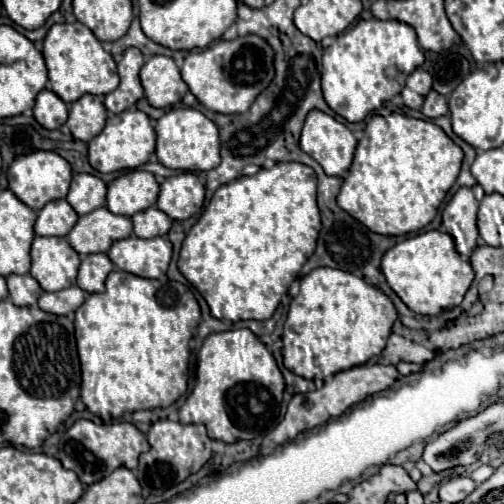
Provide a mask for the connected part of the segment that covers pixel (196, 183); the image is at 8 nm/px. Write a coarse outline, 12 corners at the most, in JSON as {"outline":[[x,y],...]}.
{"outline":[[192,172],[166,178],[156,206],[172,220],[202,210],[204,184]]}

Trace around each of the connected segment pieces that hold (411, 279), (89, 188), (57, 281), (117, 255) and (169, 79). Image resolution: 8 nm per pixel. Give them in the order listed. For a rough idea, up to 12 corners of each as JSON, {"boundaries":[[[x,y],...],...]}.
{"boundaries":[[[410,236],[382,258],[412,312],[462,304],[474,280],[452,236]],[[74,174],[66,200],[84,216],[106,204],[106,184]],[[34,238],[42,290],[74,286],[80,258],[66,238]],[[164,236],[116,240],[108,256],[124,272],[160,278],[172,244]],[[152,56],[140,72],[146,100],[168,108],[184,98],[178,66]]]}

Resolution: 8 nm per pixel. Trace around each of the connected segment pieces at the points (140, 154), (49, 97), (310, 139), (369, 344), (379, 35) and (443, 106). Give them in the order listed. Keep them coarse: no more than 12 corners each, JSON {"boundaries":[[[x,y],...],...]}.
{"boundaries":[[[108,116],[88,142],[98,172],[134,170],[154,152],[150,118]],[[52,90],[36,96],[34,118],[46,130],[66,122],[66,104]],[[310,110],[300,148],[328,176],[344,176],[356,138],[332,116]],[[350,272],[300,280],[284,366],[330,378],[382,354],[396,316]],[[358,20],[324,50],[348,122],[400,94],[424,54],[398,20]],[[438,92],[424,100],[422,114],[438,118],[448,114],[448,100]]]}

